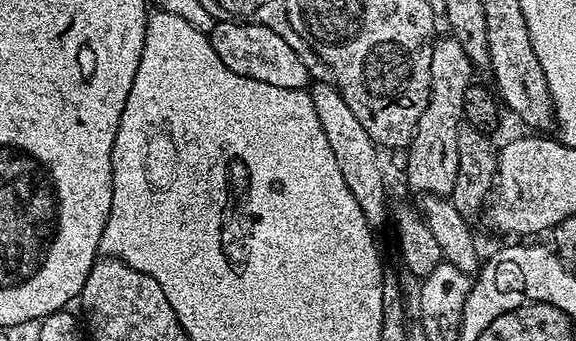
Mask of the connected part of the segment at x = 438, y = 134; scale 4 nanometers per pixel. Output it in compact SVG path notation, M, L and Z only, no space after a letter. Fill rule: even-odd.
M450 35L440 36L434 45L430 63L429 103L418 120L417 131L407 148L405 175L418 195L448 196L457 179L458 131L463 120L465 91L473 83L475 68L461 45Z

